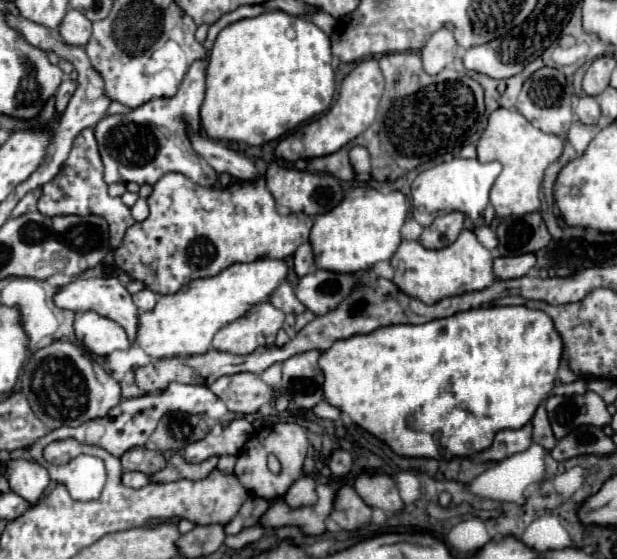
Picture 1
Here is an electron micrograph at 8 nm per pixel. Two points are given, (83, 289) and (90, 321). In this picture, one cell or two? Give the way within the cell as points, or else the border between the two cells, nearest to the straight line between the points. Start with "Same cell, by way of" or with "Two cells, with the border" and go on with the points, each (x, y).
Two cells, with the border (75, 315), (92, 311), (100, 314), (100, 316), (110, 318), (110, 320), (117, 322), (124, 328), (128, 335), (128, 340), (133, 343)

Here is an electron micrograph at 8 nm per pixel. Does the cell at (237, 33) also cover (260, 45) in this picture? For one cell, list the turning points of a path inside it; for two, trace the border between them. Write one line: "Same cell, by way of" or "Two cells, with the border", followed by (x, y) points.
Same cell, by way of (248, 41)

